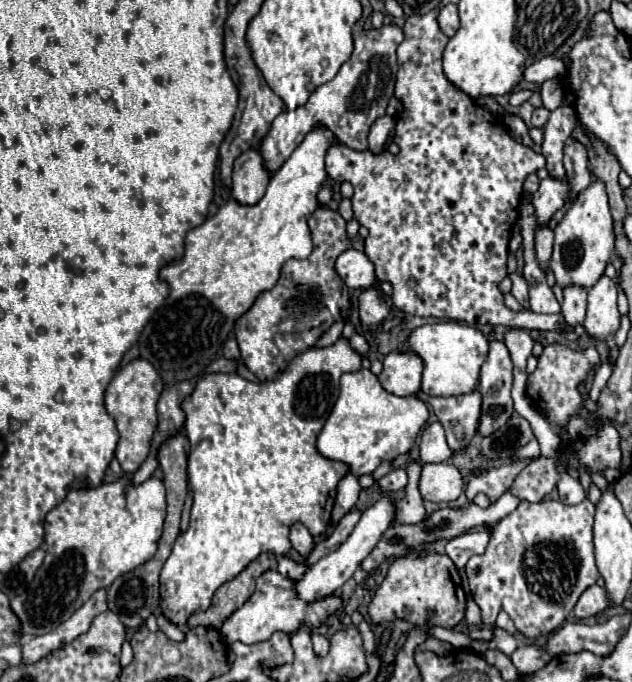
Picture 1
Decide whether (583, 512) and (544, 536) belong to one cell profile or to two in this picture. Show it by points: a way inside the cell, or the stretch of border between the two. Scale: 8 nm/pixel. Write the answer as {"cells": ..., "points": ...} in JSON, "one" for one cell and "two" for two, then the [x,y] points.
{"cells":"one","points":[[562,529],[545,529]]}

